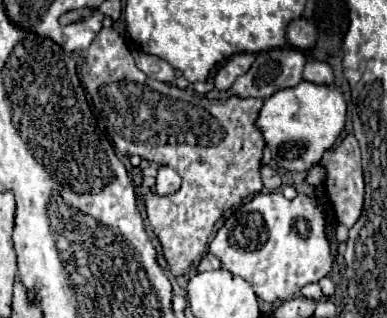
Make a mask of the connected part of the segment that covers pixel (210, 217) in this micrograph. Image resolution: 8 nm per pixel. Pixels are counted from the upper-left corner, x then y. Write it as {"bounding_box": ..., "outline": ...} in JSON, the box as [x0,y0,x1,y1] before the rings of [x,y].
{"bounding_box":[81,28,265,276],"outline":[[[103,28],[91,42],[85,54],[85,62],[81,66],[81,80],[91,94],[93,106],[105,120],[109,120],[109,138],[113,140],[117,152],[125,156],[137,154],[149,162],[165,164],[179,172],[183,184],[175,194],[160,196],[149,193],[144,204],[149,226],[161,242],[163,258],[167,260],[169,272],[173,276],[185,276],[197,266],[197,262],[205,254],[213,226],[223,216],[223,212],[233,204],[249,198],[251,194],[259,194],[263,188],[259,168],[265,140],[259,128],[255,128],[255,120],[259,118],[259,108],[263,106],[263,100],[241,100],[235,96],[229,96],[225,100],[211,100],[199,94],[189,96],[191,90],[181,90],[175,84],[153,80],[135,66],[135,60],[127,50],[125,40],[115,28]]]}

